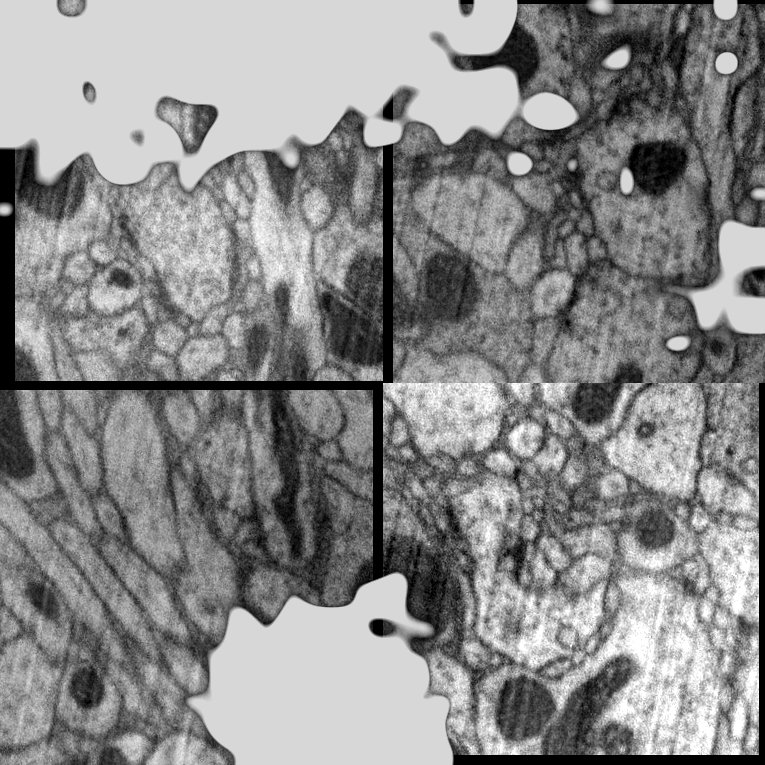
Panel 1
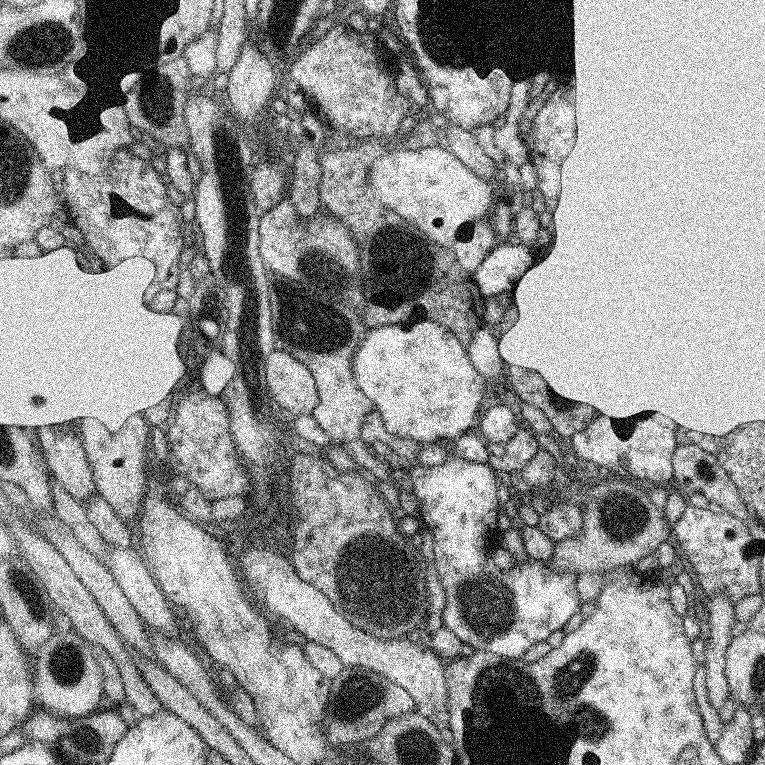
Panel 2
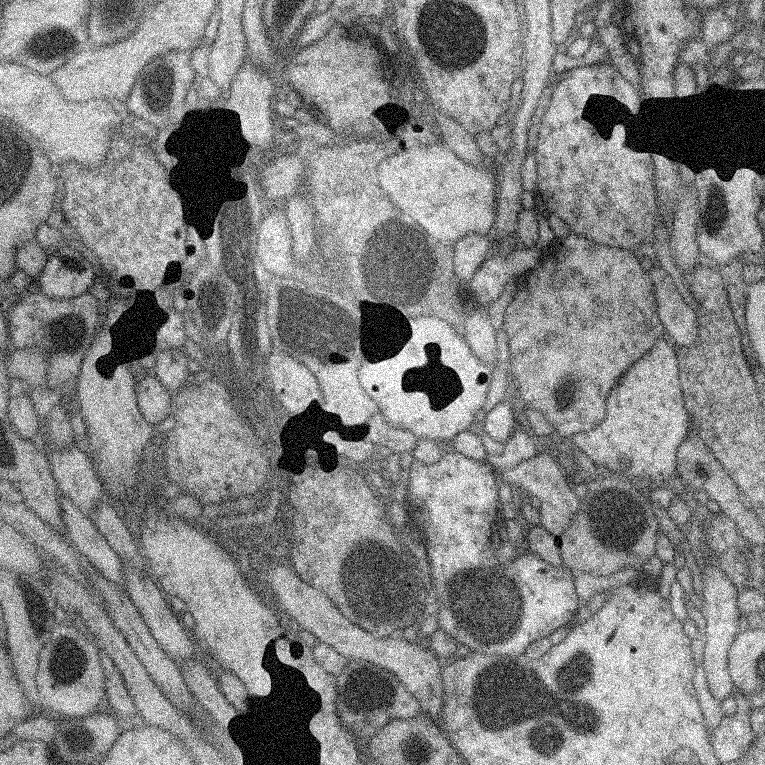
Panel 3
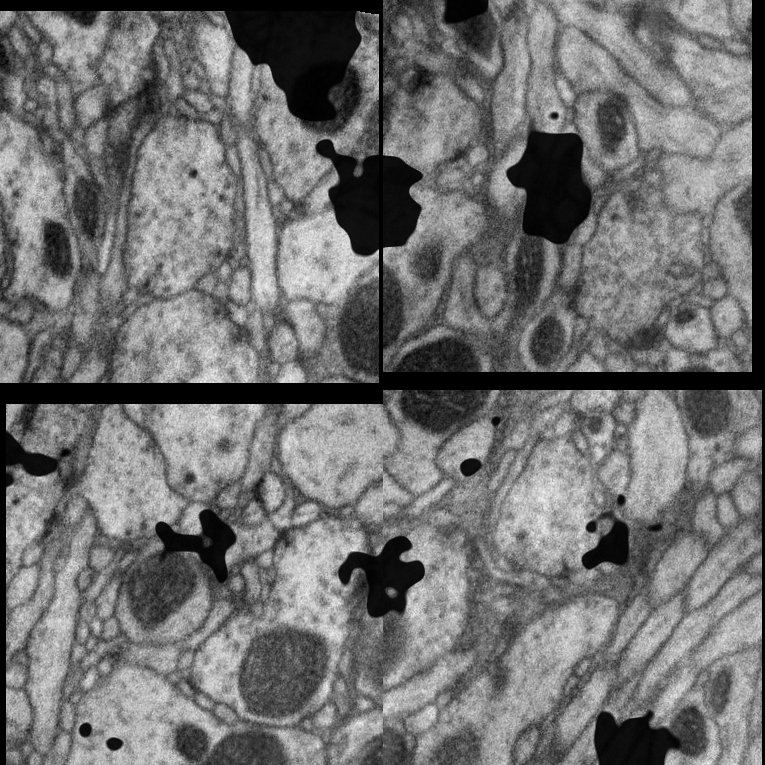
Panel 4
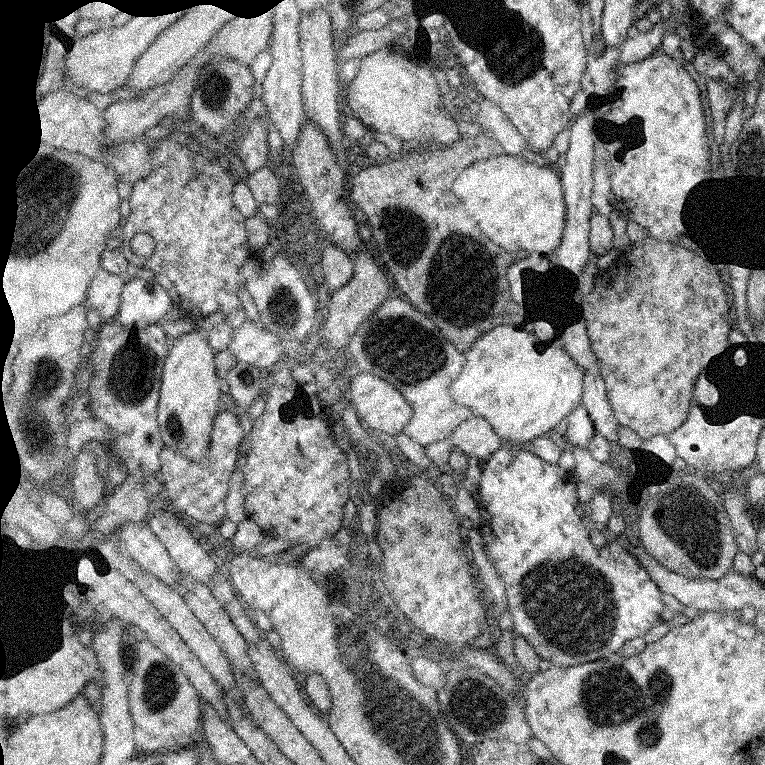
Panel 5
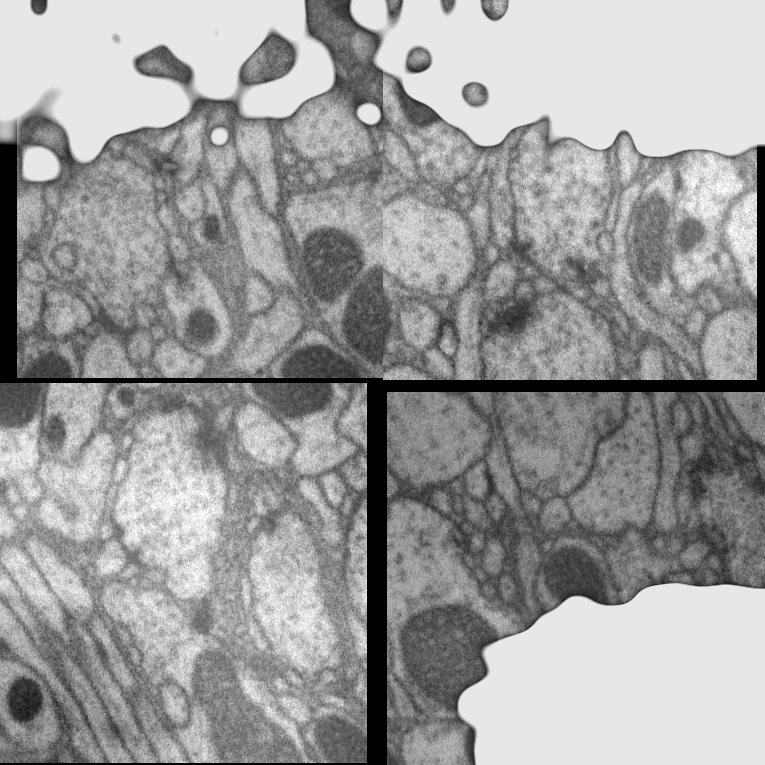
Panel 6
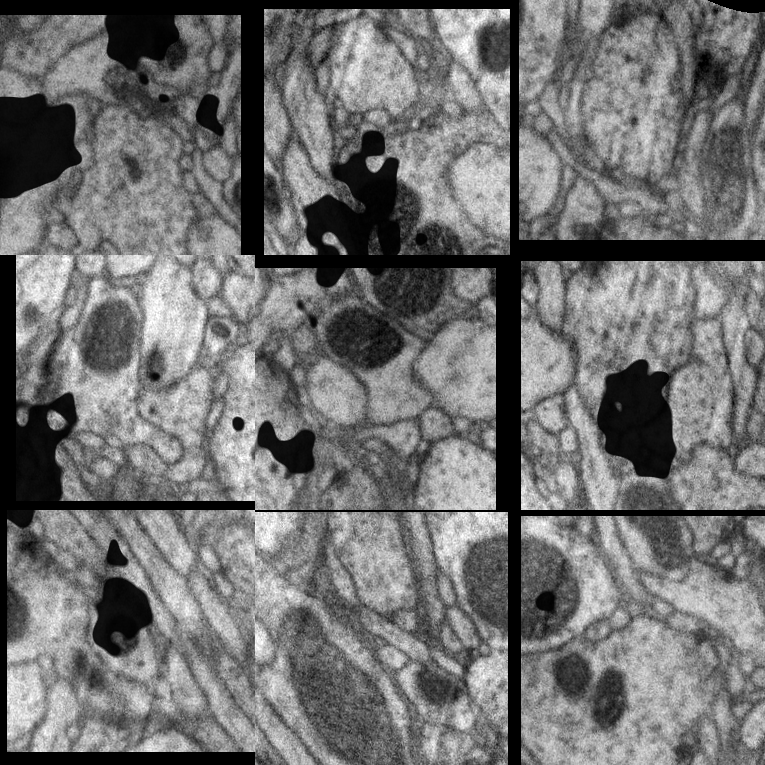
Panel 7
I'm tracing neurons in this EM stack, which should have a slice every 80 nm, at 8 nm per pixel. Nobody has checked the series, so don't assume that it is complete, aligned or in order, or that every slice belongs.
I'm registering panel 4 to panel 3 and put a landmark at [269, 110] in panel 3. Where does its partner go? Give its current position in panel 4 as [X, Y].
[497, 157]

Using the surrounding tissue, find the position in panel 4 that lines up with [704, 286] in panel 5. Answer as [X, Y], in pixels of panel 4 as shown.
[136, 339]

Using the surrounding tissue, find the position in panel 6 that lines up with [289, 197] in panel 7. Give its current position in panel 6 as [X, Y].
[237, 240]

